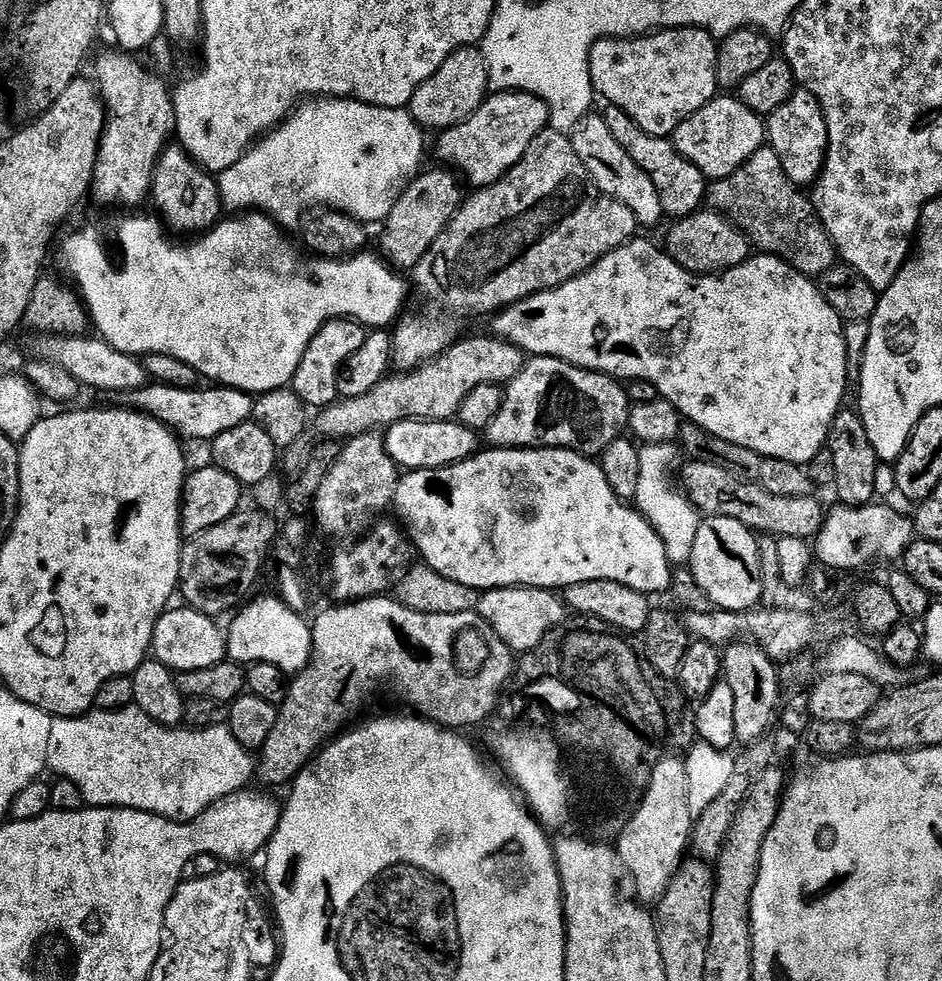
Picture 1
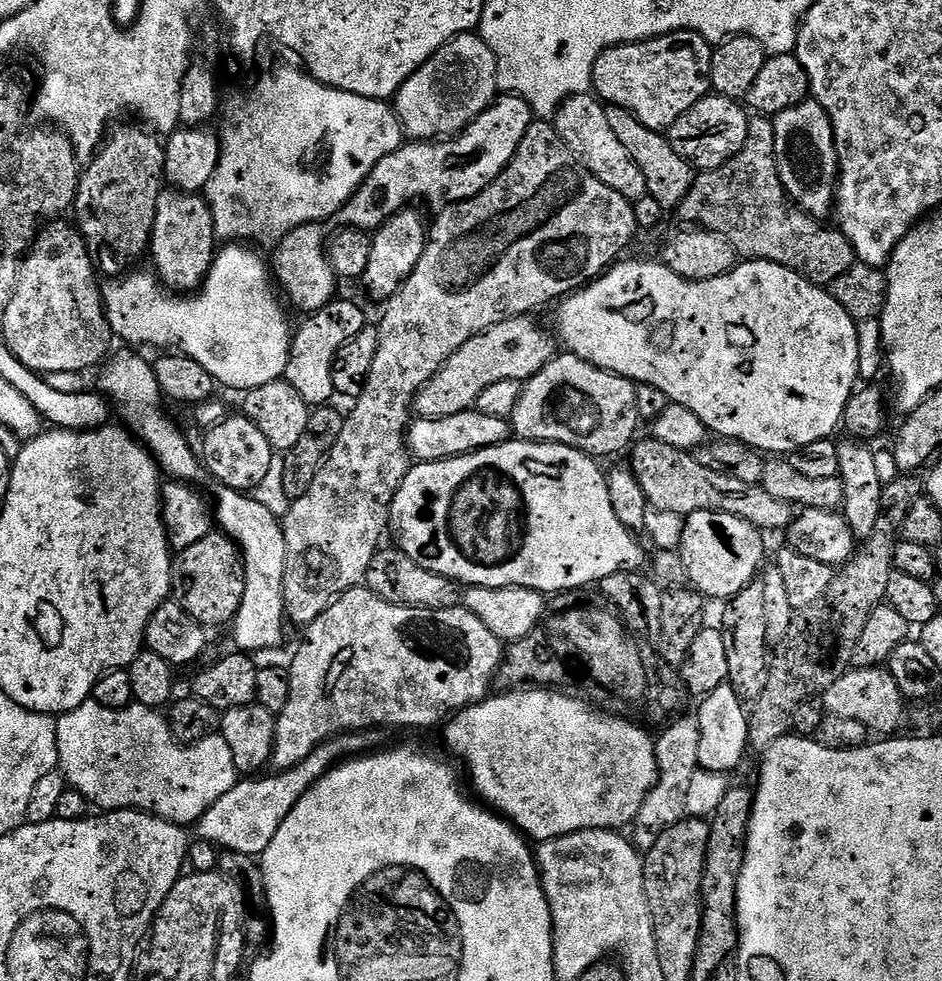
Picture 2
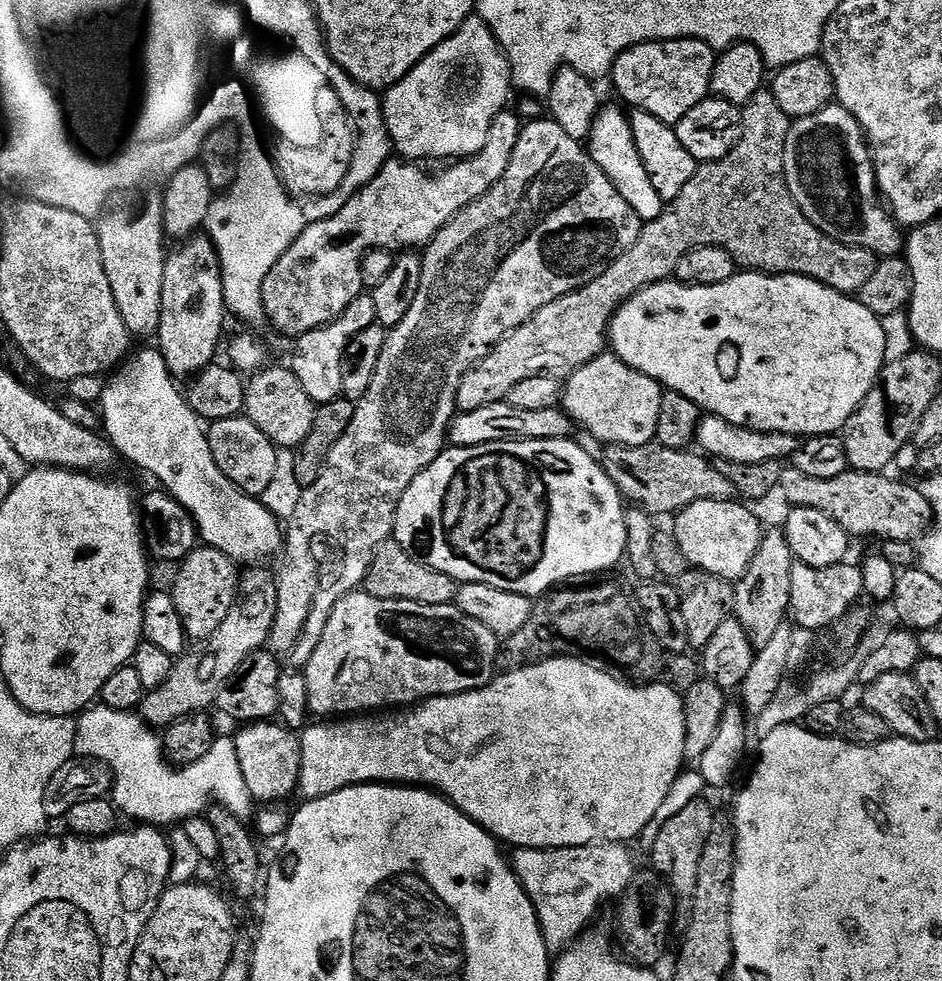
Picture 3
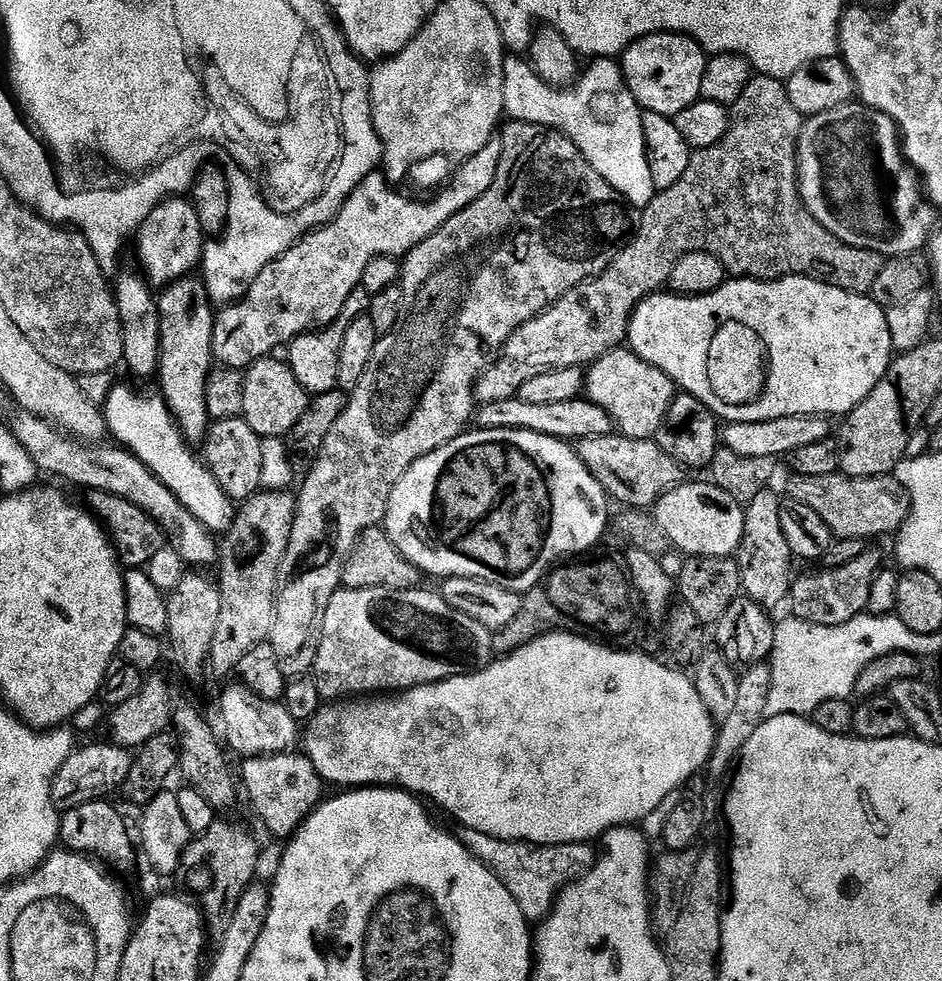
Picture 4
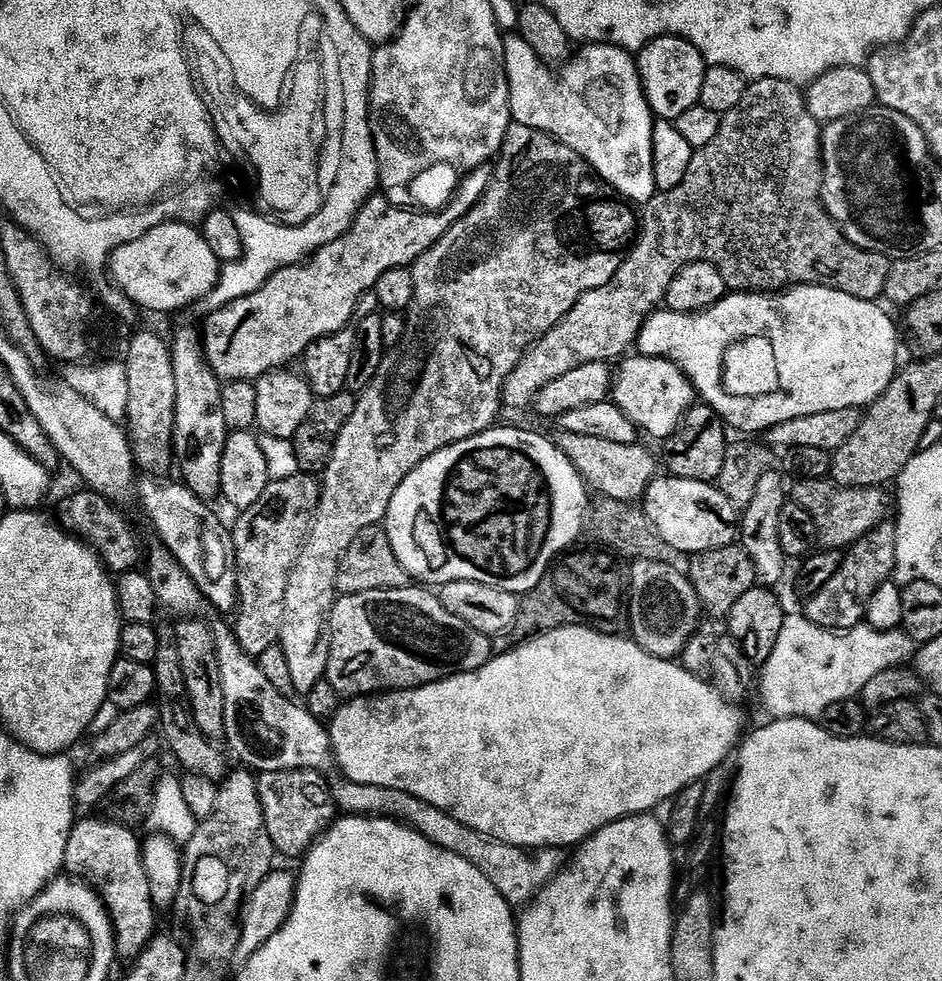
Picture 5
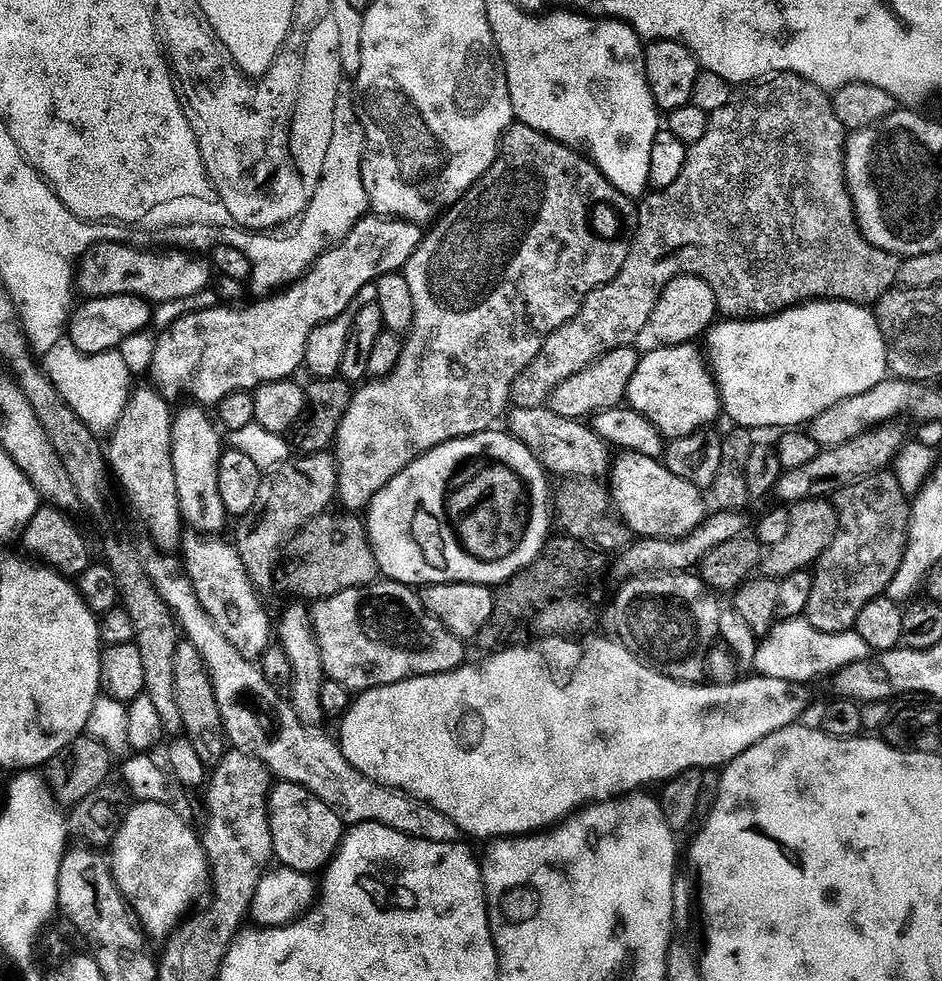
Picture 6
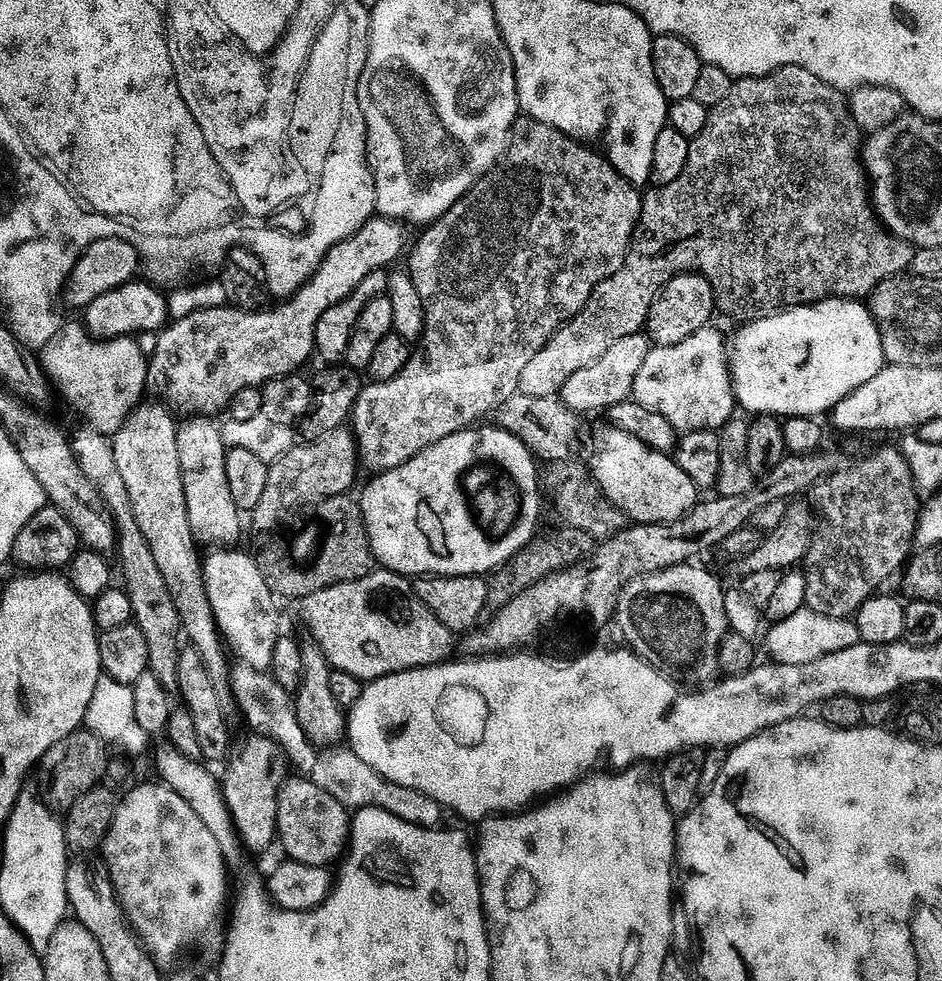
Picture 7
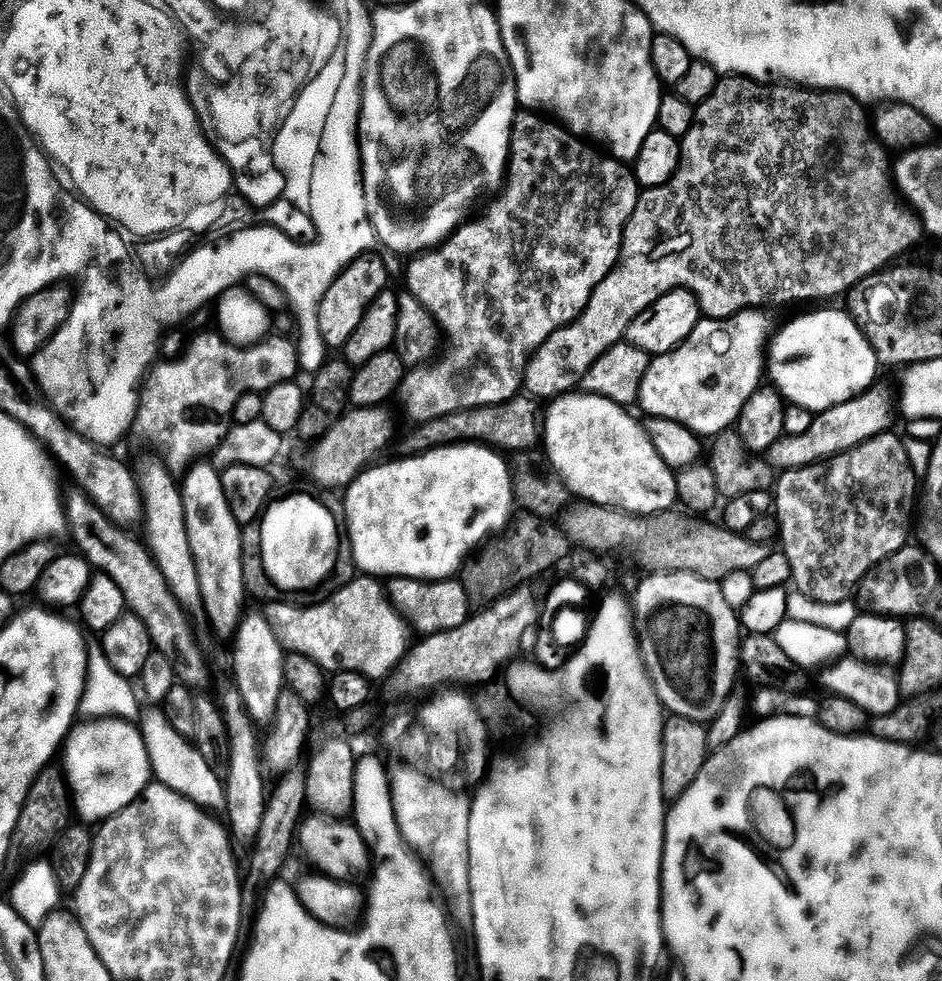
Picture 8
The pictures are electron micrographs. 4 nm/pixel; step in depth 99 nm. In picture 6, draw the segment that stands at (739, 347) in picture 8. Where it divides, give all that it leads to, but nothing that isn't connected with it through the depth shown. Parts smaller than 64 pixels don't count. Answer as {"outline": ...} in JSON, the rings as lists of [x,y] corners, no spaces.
{"outline":[[[692,344],[643,353],[634,378],[630,378],[626,404],[645,416],[668,442],[715,425],[716,415],[719,417],[722,412],[720,390],[706,363],[705,353]]]}

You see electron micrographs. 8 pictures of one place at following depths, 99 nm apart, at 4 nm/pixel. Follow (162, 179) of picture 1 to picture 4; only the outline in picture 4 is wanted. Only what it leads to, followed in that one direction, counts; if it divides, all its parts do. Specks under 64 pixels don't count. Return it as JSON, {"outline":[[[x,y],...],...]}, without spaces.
{"outline":[[[187,275],[167,285],[158,298],[160,331],[160,363],[158,381],[160,394],[164,397],[168,411],[173,415],[187,439],[194,442],[199,434],[208,428],[210,417],[207,412],[205,388],[208,375],[212,371],[214,360],[212,332],[214,328],[214,310],[206,293],[206,285],[193,275]]]}

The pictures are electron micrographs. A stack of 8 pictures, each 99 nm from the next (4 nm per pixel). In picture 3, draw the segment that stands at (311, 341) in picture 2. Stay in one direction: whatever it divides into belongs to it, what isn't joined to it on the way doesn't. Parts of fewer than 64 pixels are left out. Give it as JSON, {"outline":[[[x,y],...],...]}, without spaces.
{"outline":[[[360,294],[350,302],[350,306],[346,306],[346,310],[342,314],[334,317],[329,324],[295,337],[293,344],[296,345],[292,348],[290,369],[314,405],[331,404],[333,401],[341,399],[340,364],[344,361],[344,351],[348,349],[348,343],[353,337],[368,328],[375,319],[374,302],[371,295]]]}

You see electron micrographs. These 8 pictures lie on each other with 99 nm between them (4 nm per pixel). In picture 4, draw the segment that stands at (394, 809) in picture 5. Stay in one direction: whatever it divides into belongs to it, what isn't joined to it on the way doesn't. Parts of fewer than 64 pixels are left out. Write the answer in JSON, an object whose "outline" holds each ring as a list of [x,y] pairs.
{"outline":[[[492,836],[483,837],[484,845],[478,849],[488,869],[510,890],[514,902],[522,910],[522,914],[527,916],[529,921],[540,922],[552,910],[557,896],[568,887],[574,880],[580,879],[598,859],[597,849],[592,849],[591,843],[583,844],[525,844],[523,842],[513,842],[511,840],[496,840]]]}

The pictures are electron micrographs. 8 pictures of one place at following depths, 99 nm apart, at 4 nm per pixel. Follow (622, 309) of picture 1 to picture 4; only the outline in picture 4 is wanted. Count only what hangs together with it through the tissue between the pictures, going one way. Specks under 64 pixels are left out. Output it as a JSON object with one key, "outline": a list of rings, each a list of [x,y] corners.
{"outline":[[[786,276],[775,282],[732,278],[718,290],[707,292],[704,296],[677,296],[675,294],[653,294],[639,304],[628,322],[627,343],[631,351],[641,356],[648,364],[653,364],[672,379],[677,389],[690,393],[703,402],[721,421],[737,424],[738,422],[762,422],[774,418],[791,416],[822,416],[825,418],[843,418],[858,407],[868,397],[870,390],[892,365],[894,351],[887,325],[887,311],[875,303],[871,295],[838,290],[829,284],[811,280],[805,276]]]}

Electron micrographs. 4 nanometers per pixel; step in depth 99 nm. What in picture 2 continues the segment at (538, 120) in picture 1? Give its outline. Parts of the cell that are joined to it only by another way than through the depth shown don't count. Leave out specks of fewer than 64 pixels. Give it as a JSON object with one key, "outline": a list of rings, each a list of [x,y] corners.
{"outline":[[[511,94],[497,95],[487,110],[478,114],[478,118],[464,127],[459,136],[401,144],[394,154],[372,171],[350,202],[342,206],[334,218],[335,223],[349,228],[375,230],[403,208],[415,205],[415,200],[439,210],[474,198],[486,190],[486,186],[490,186],[502,170],[506,170],[532,123],[532,107],[523,98]]]}

